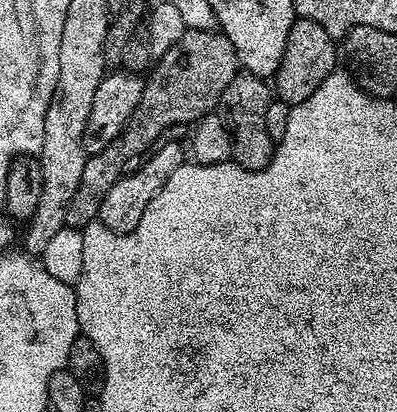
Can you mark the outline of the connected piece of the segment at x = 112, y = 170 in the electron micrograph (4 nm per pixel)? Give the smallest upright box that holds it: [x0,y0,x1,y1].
[66,29,238,228]

